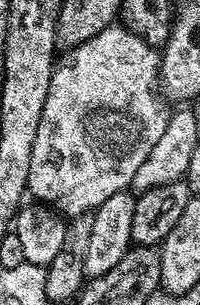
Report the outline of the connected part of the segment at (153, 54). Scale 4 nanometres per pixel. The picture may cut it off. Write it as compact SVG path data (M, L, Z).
M123 24L107 26L102 32L98 32L98 36L90 36L90 40L86 40L86 44L75 47L71 54L72 59L69 62L61 61L52 72L50 88L46 92L46 104L42 104L42 120L38 120L38 136L34 136L34 152L30 152L30 176L27 188L27 193L31 197L33 194L36 197L33 199L37 203L51 206L53 210L69 219L77 218L79 214L92 214L106 200L110 200L110 196L131 187L134 172L138 172L138 168L142 168L142 164L146 164L146 156L150 156L150 152L154 149L154 144L158 144L162 132L166 132L166 124L170 117L170 110L164 107L165 99L158 93L161 51L157 47L151 46L146 40L139 38L127 26Z

